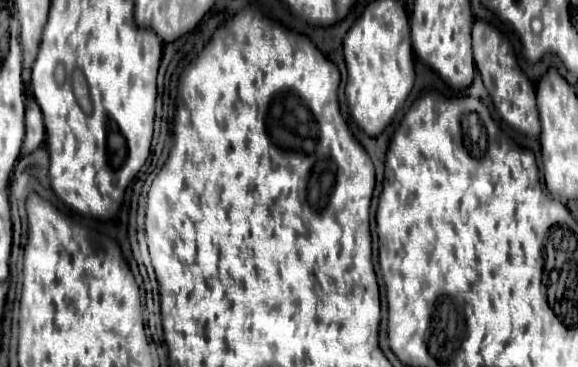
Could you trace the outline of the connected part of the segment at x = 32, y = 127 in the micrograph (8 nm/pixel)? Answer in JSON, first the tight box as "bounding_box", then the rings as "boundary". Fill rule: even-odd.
{"bounding_box":[21,98,45,154],"boundary":[[[27,98],[27,114],[25,114],[25,142],[21,154],[35,152],[45,142],[45,126],[41,118],[41,108],[37,106],[35,98]]]}

